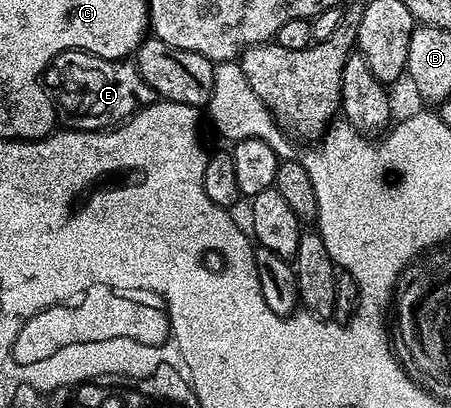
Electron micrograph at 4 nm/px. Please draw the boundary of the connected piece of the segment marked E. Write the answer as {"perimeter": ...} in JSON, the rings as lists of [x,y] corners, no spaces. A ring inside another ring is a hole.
{"perimeter":[[[73,49],[71,51],[60,52],[53,59],[49,70],[50,73],[53,72],[53,82],[56,88],[65,92],[62,94],[60,100],[58,98],[55,107],[57,110],[56,121],[67,130],[98,131],[116,125],[129,119],[140,107],[145,107],[149,103],[152,103],[155,98],[155,93],[143,82],[142,76],[137,70],[136,63],[131,60],[115,63],[106,57],[91,55],[89,52]]]}

